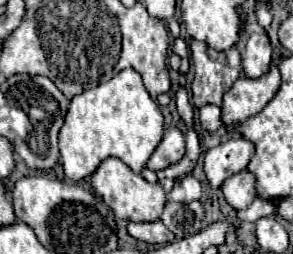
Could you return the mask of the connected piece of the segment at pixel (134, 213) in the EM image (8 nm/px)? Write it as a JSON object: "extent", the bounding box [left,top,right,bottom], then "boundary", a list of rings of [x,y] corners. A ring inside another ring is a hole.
{"extent":[90,157,168,223],"boundary":[[[116,157],[106,159],[96,173],[90,177],[90,183],[94,187],[94,193],[104,199],[104,203],[114,211],[118,219],[130,219],[136,223],[148,223],[148,221],[158,221],[168,199],[160,183],[148,183],[142,175],[134,173],[126,163],[122,163]]]}

